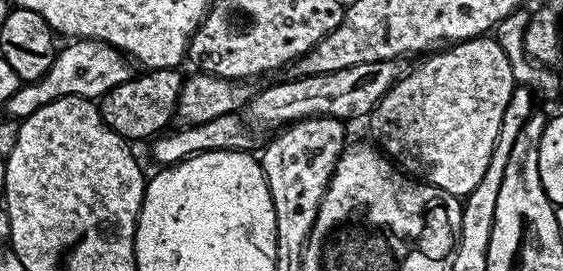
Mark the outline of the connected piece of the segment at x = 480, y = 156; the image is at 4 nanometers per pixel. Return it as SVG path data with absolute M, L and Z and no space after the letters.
M493 35L459 40L447 48L450 48L447 52L435 51L430 54L435 56L427 55L423 64L416 65L411 72L409 69L401 80L395 82L392 90L382 96L370 113L368 123L377 147L399 168L414 174L421 173L427 184L464 198L476 190L480 178L484 178L484 170L488 170L488 162L500 134L500 122L504 122L504 110L508 110L516 85L509 58Z

